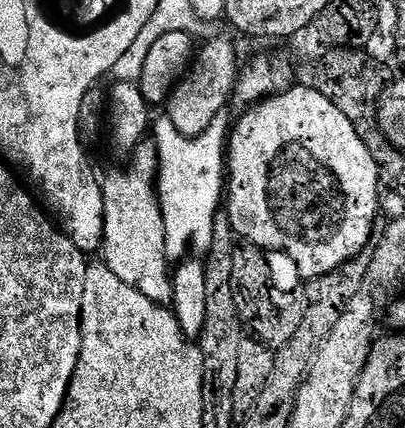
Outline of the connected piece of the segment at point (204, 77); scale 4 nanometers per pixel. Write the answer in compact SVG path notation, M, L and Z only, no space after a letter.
M217 38L196 51L188 74L178 82L167 103L167 116L185 134L202 134L203 131L230 105L233 87L237 82L239 63L233 46L225 38Z

